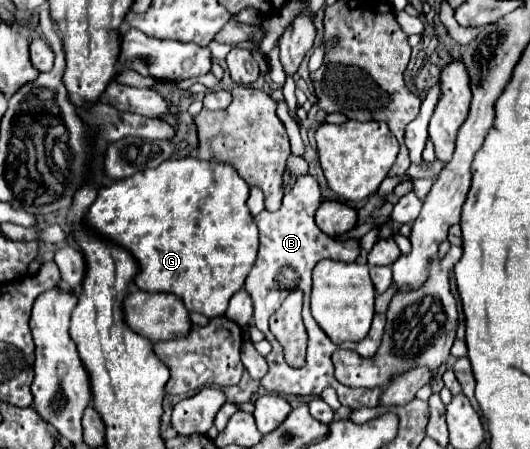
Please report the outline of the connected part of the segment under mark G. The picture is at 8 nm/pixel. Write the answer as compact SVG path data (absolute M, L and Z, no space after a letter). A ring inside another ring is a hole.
M174 158L148 172L138 172L128 180L114 180L102 186L84 216L84 226L104 240L126 248L136 258L136 288L144 292L174 294L184 302L188 312L200 312L214 318L224 316L232 294L244 286L244 280L256 262L258 228L246 206L248 196L250 188L246 190L246 182L232 166L196 158Z

